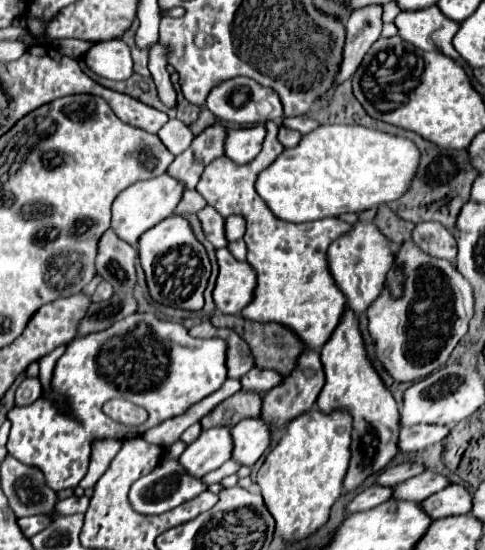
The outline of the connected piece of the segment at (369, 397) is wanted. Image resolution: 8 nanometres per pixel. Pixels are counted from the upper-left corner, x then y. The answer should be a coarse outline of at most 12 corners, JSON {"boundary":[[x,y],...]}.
{"boundary":[[345,308],[321,348],[321,412],[353,414],[345,490],[397,454],[399,408]]}

